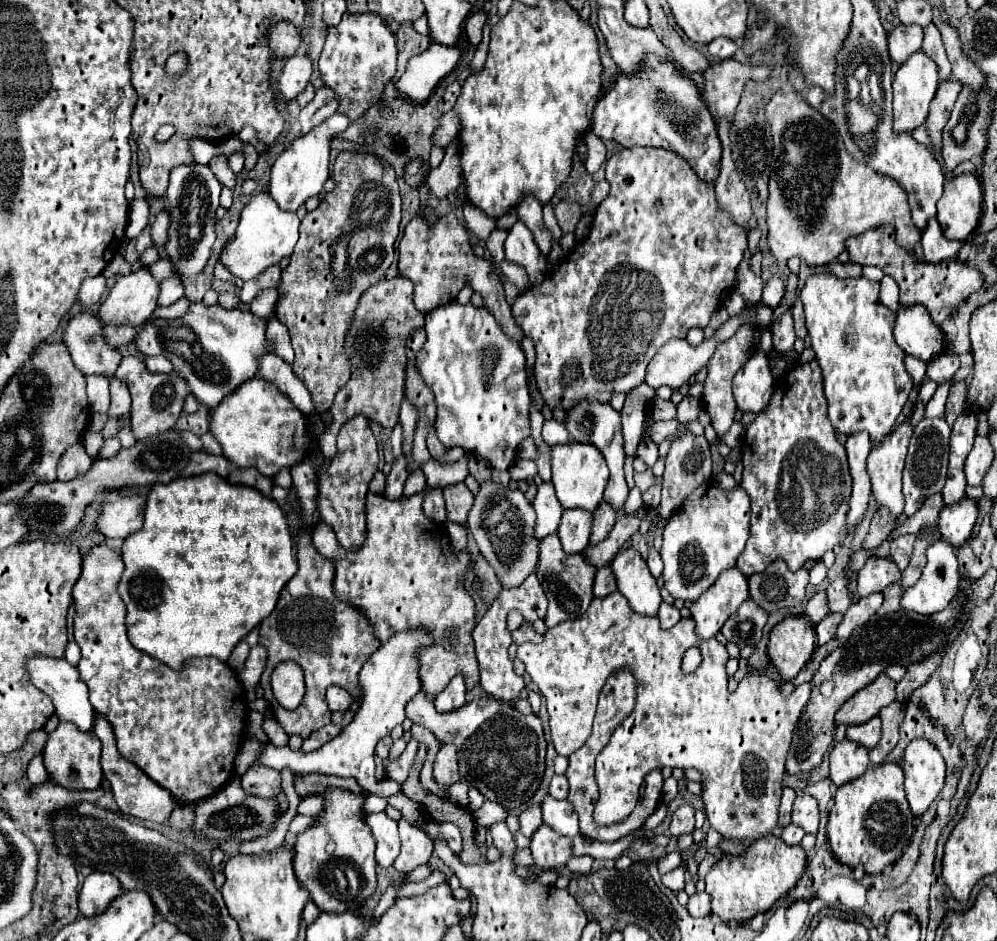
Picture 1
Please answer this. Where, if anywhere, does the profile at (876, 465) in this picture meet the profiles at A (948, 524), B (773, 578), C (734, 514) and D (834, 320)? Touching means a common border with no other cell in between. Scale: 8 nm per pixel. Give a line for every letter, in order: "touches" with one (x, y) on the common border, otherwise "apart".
A: apart
B: apart
C: apart
D: touches (884, 439)

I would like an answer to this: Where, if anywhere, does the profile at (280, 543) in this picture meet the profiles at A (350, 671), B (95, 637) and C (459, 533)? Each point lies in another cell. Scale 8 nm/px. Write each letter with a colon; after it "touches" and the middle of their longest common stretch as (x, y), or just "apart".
A: touches (283, 586)
B: touches (140, 650)
C: apart

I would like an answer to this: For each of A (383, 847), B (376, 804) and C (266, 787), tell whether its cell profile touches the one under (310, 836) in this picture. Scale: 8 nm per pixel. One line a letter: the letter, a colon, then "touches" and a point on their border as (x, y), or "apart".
A: touches (373, 837)
B: touches (363, 804)
C: apart

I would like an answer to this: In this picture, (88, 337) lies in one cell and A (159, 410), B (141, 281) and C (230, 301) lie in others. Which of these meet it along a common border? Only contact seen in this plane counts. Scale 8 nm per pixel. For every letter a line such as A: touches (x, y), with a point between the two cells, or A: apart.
A: touches (118, 364)
B: touches (98, 322)
C: apart

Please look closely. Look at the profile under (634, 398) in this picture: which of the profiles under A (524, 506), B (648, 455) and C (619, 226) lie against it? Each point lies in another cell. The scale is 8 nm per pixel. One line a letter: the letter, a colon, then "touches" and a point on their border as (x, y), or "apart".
A: apart
B: touches (637, 446)
C: touches (635, 386)

